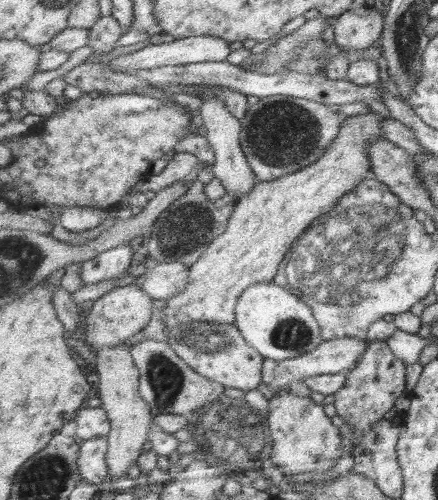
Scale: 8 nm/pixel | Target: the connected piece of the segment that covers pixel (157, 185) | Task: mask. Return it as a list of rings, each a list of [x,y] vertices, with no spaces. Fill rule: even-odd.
[[[177,152],[177,155],[159,175],[151,175],[148,178],[149,191],[157,193],[173,183],[185,180],[200,166],[201,161],[197,156],[191,153]]]

